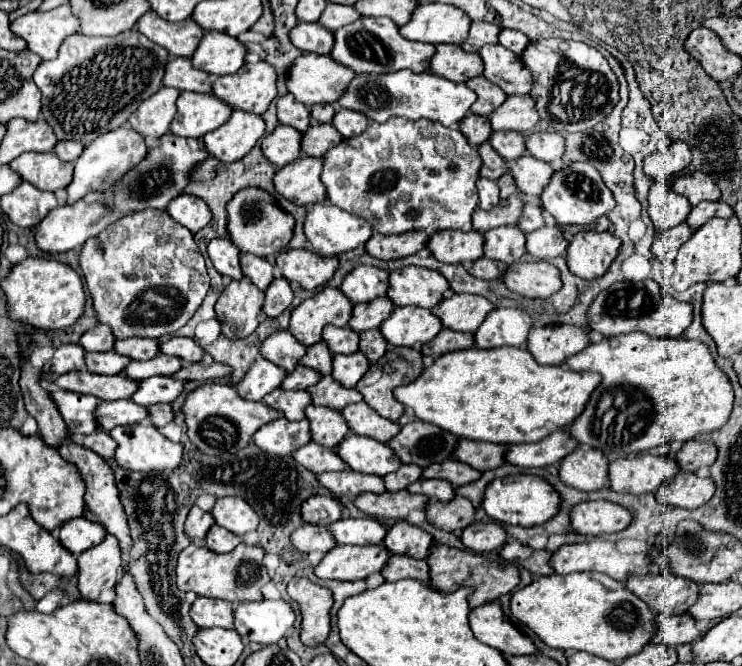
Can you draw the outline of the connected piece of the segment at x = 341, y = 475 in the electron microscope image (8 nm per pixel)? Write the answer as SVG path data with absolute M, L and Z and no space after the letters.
M344 469L338 473L320 473L318 483L330 489L334 495L350 495L356 497L360 493L384 493L384 483L380 477L370 477L362 473L354 473L352 469Z

